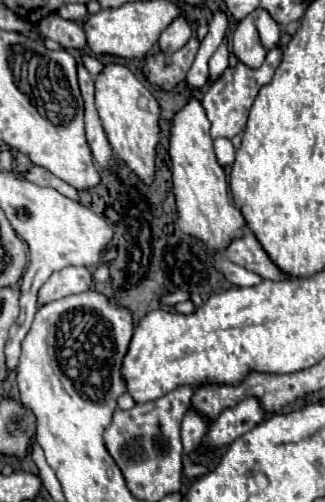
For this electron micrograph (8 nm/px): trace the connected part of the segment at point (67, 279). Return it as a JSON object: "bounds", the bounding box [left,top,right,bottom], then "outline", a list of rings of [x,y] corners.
{"bounds":[38,267,92,303],"outline":[[[64,267],[56,271],[38,291],[38,303],[50,303],[68,295],[78,295],[88,291],[92,285],[92,273],[86,267]]]}

